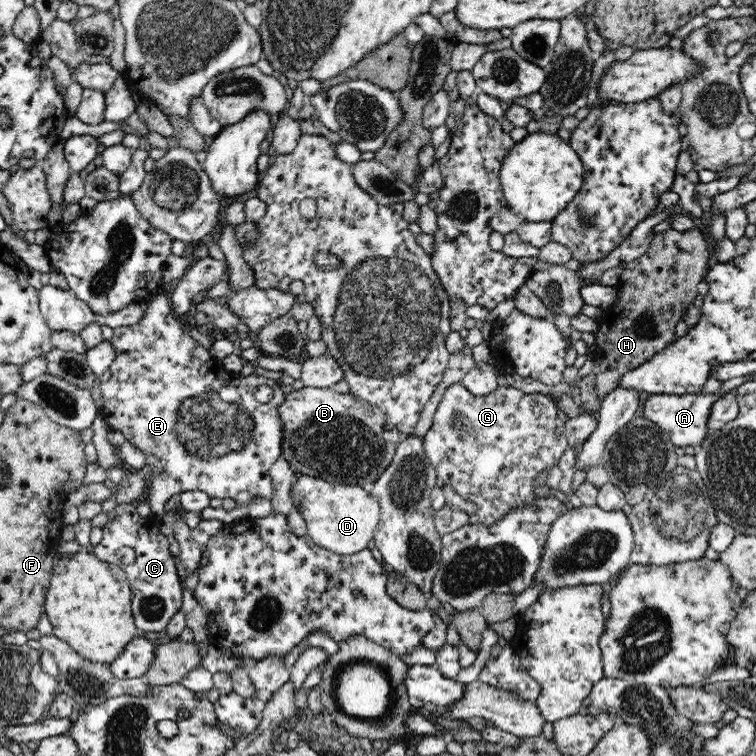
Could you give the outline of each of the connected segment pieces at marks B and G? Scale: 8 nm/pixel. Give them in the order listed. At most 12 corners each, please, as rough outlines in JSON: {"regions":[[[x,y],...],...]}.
{"regions":[[[354,394],[278,406],[282,454],[321,480],[378,481],[405,434]],[[446,388],[423,436],[484,526],[569,447],[546,394]]]}

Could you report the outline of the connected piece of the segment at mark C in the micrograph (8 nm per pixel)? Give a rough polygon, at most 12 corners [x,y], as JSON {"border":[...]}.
{"border":[[107,512],[93,553],[128,577],[137,630],[161,633],[182,608],[160,516]]}

